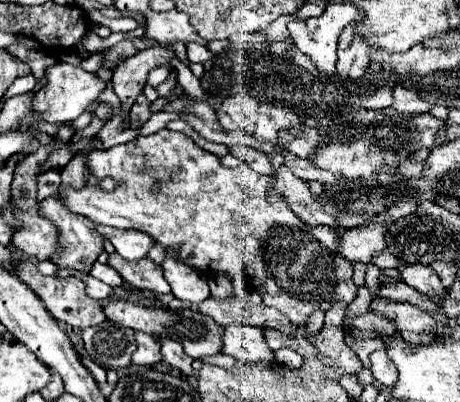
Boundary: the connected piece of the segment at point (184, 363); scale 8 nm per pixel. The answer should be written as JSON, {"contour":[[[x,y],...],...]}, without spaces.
{"contour":[[[155,337],[155,339],[159,339],[159,343],[161,343],[161,355],[163,355],[165,363],[177,367],[179,371],[183,371],[187,375],[195,375],[195,371],[191,369],[193,359],[185,355],[183,347],[177,341],[167,341],[167,337]]]}

